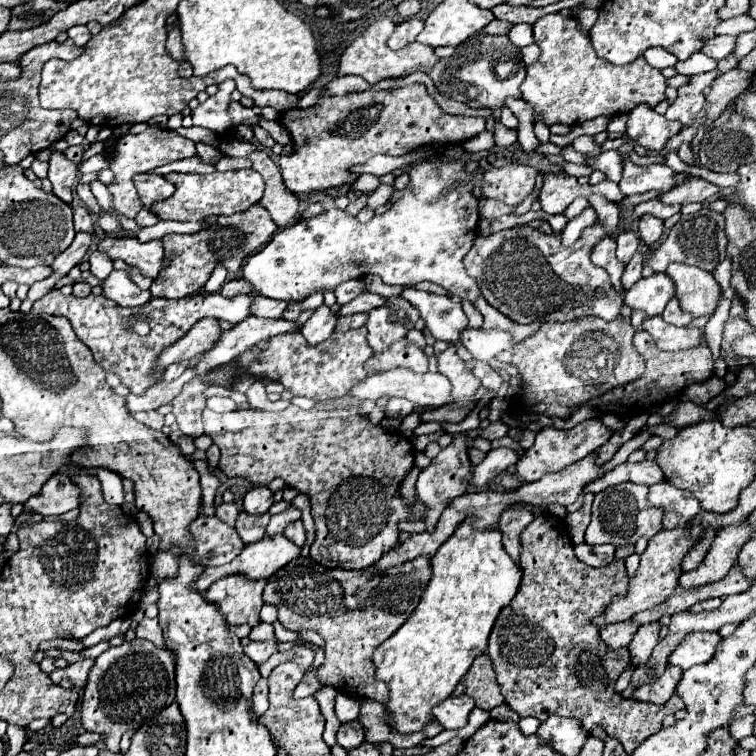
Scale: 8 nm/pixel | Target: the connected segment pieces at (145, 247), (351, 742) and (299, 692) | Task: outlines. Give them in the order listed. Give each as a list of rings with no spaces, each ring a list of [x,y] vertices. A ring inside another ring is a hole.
[[[124,236],[124,238],[104,238],[96,246],[98,252],[108,254],[110,260],[124,260],[130,266],[136,266],[144,276],[156,278],[164,258],[164,248],[162,242],[150,240],[146,244],[140,244],[138,238],[134,236]]]
[[[354,720],[354,722],[346,722],[340,726],[338,734],[338,744],[346,750],[352,750],[352,748],[358,748],[358,744],[364,742],[364,728]]]
[[[308,668],[308,670],[304,672],[300,684],[298,684],[294,690],[294,698],[300,699],[303,698],[303,696],[309,696],[309,694],[312,695],[316,690],[320,690],[320,688],[324,688],[324,684],[316,678],[316,670],[314,670],[314,668]]]

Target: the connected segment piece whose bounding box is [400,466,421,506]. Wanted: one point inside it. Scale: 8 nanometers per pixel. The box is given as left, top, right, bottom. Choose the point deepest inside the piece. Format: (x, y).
(407, 489)

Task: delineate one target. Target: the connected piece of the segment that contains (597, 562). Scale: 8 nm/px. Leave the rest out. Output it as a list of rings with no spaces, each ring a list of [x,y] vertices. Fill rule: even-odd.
[[[580,544],[574,548],[578,560],[582,560],[588,566],[606,566],[614,558],[614,546],[612,544],[602,544],[602,546],[590,546],[590,544]]]

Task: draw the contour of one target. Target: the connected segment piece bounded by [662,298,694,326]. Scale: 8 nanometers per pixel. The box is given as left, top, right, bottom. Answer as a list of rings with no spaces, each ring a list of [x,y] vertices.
[[[672,298],[672,300],[668,302],[662,318],[664,318],[668,324],[672,324],[672,326],[688,326],[694,316],[690,316],[688,312],[682,312],[680,306],[678,306],[678,300]]]

